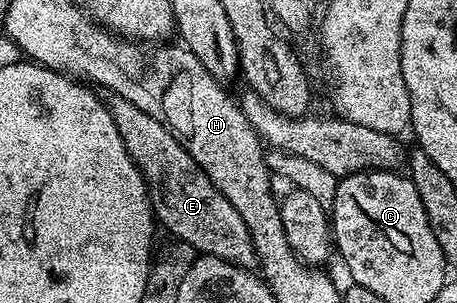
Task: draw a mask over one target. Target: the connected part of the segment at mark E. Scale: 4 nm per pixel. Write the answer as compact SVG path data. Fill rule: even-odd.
M110 93L105 102L116 123L116 131L120 131L120 139L124 139L128 155L146 181L157 224L161 228L163 225L174 236L171 238L183 245L191 245L195 254L224 259L233 265L253 266L256 258L252 235L244 219L240 219L240 211L216 191L212 179L208 179L192 155L180 147L172 131L168 131L166 125L156 123L152 115L144 115L140 107L132 107L132 103L120 95Z

